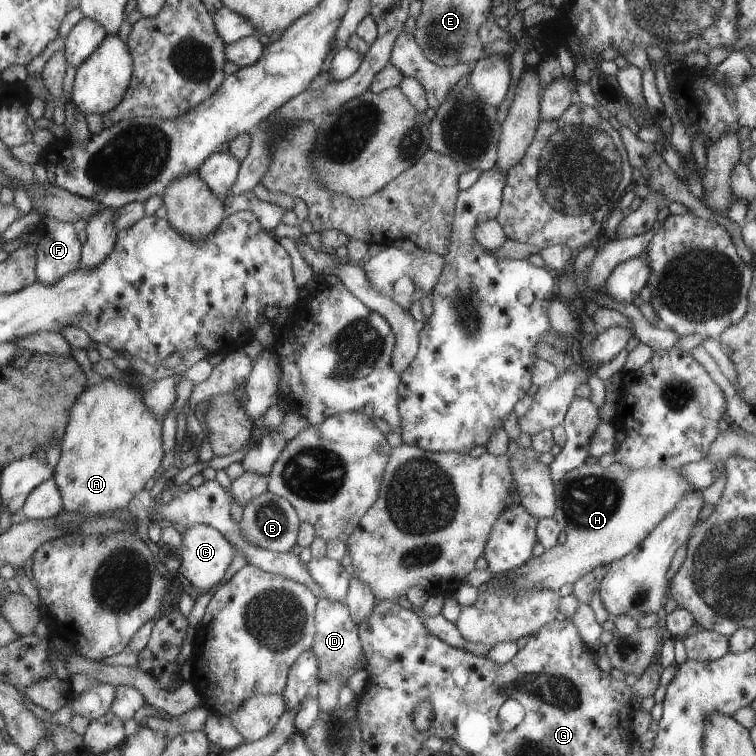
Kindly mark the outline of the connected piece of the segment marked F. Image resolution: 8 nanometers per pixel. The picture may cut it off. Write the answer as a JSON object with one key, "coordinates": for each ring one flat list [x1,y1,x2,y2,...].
{"coordinates":[[47,217,42,219,45,234,34,246,36,281,44,285,57,282,59,278,79,266,82,244,77,239,73,223]]}

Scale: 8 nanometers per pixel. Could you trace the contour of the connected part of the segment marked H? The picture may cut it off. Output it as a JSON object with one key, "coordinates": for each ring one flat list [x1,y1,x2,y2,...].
{"coordinates":[[611,463,607,467,595,464,581,464,571,469,562,480,553,485,555,501,558,509,556,513,565,519,563,532,565,540,563,544,555,544,550,549,544,550,539,556,529,557,523,564,526,568,517,567,518,578,514,578,514,584,519,587,549,587,551,590,559,589,566,582,573,583,581,575,597,568,597,566,609,565,613,560,618,560,637,548,648,534,651,534,655,525,666,516,667,513,682,501,686,494,694,493,694,488,687,482,677,469,671,467,641,467,631,469,628,466]]}

